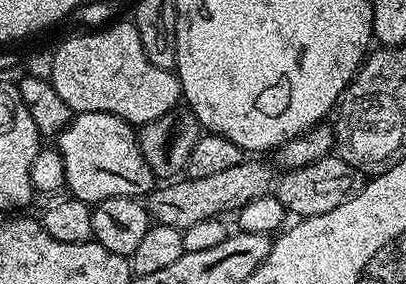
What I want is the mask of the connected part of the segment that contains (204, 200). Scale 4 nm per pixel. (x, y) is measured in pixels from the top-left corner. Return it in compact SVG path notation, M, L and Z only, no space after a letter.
M337 155L322 157L295 169L283 168L282 173L277 173L262 161L265 160L244 159L236 167L216 171L216 175L187 176L159 184L146 194L144 204L157 224L184 230L203 219L222 217L230 212L233 214L243 205L261 197L275 197L283 204L287 214L298 219L324 215L340 207L340 203L348 203L348 199L356 196L364 184L364 174Z

